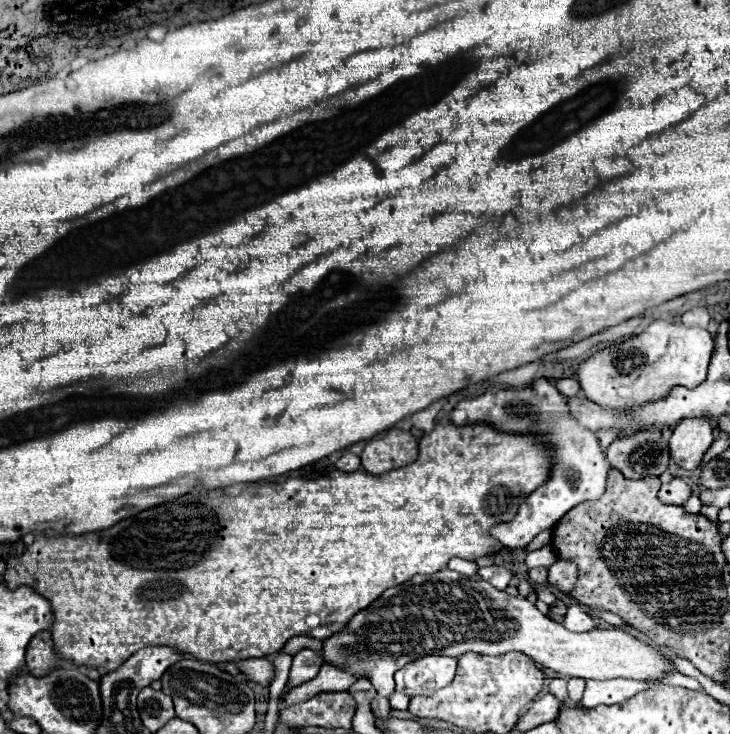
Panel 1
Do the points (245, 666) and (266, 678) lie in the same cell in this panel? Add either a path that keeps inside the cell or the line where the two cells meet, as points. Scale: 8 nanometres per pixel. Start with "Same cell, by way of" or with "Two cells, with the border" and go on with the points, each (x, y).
Same cell, by way of (256, 667)

